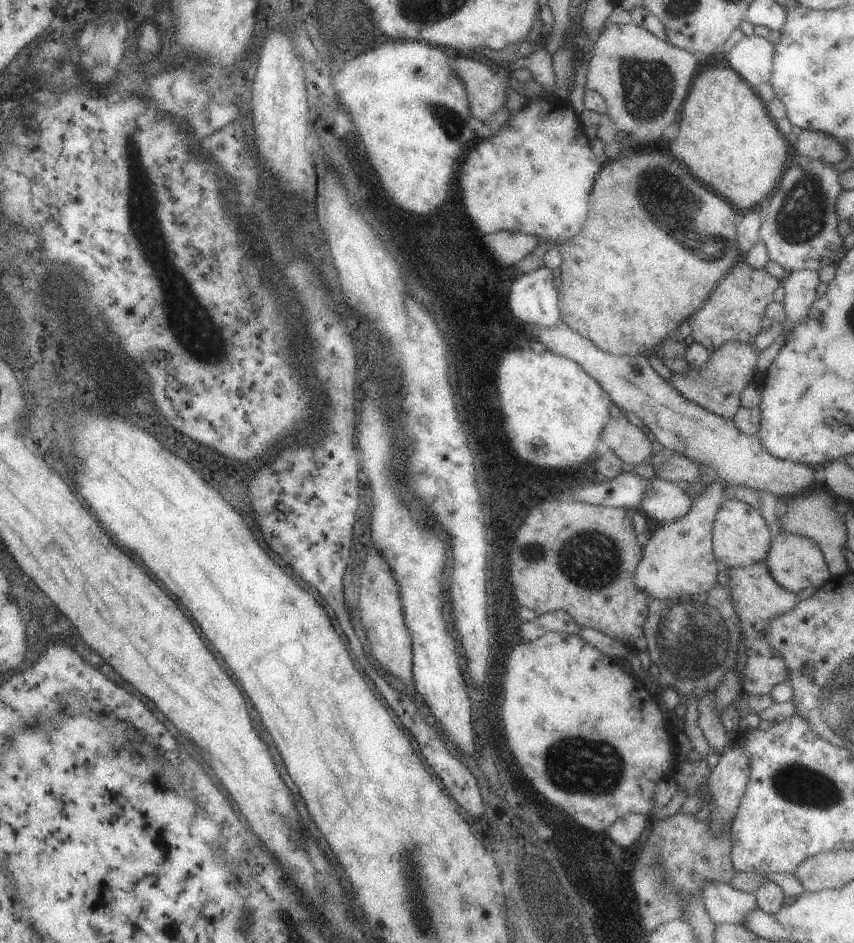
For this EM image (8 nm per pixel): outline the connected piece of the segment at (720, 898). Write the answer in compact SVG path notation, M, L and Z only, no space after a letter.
M704 882L700 898L716 926L723 923L742 925L746 916L757 908L754 893L734 889L725 883Z

